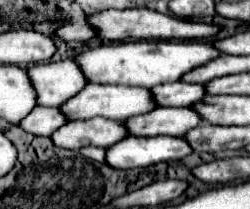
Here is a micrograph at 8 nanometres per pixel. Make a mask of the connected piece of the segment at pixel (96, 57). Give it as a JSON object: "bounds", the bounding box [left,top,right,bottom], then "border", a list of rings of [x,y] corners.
{"bounds":[75,40,221,88],"border":[[[139,40],[111,46],[99,46],[83,52],[75,62],[87,72],[87,80],[95,84],[123,84],[153,88],[165,82],[181,80],[183,74],[199,68],[219,56],[221,52],[209,42],[167,42],[167,40]]]}

